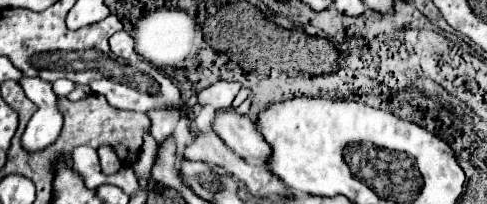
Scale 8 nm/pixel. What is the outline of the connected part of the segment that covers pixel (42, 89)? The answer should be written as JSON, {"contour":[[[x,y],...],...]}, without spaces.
{"contour":[[[23,77],[19,81],[25,95],[37,105],[35,115],[27,123],[27,129],[21,137],[23,151],[37,153],[53,145],[63,127],[63,115],[57,107],[57,95],[51,89],[51,83],[41,81],[39,77]]]}

